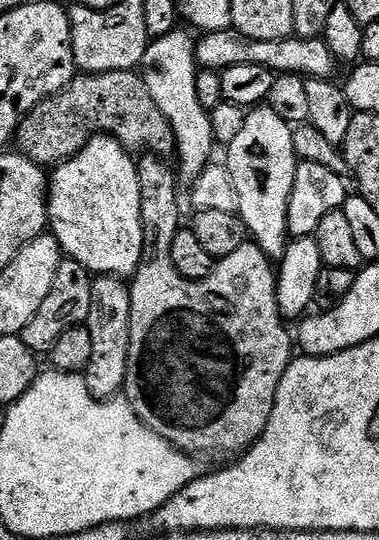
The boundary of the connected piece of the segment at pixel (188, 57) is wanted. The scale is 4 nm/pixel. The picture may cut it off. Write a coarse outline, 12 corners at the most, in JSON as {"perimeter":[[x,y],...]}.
{"perimeter":[[196,39],[147,46],[140,74],[172,125],[177,170],[193,181],[216,150],[200,105]]}

